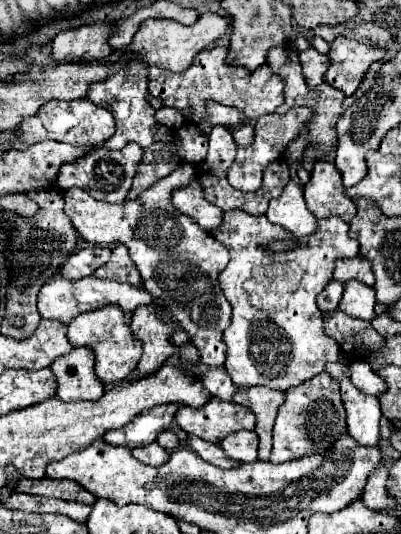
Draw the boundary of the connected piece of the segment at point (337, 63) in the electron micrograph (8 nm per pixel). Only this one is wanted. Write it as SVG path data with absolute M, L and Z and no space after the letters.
M338 36L330 44L330 68L324 74L324 80L334 88L342 90L346 96L350 96L358 88L366 72L366 66L370 66L376 60L382 60L382 54L382 48L366 46L360 42L352 42L344 36Z

